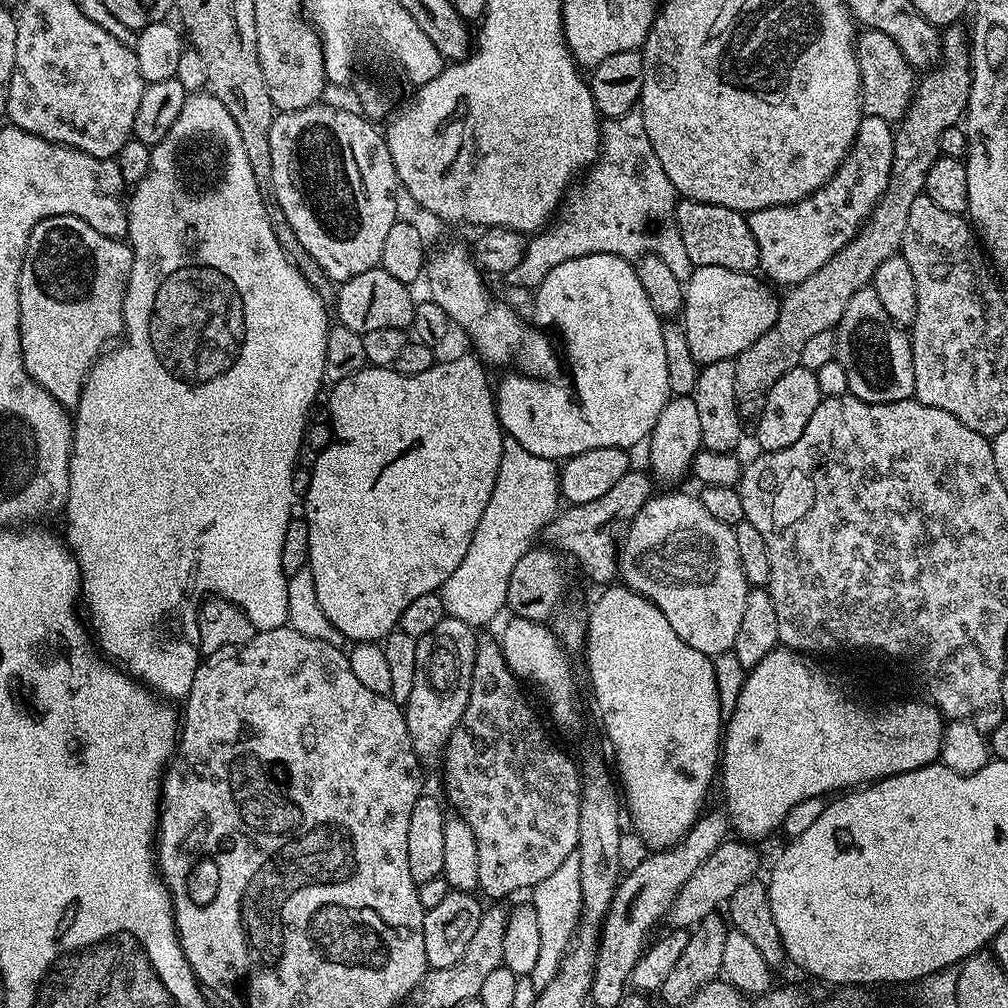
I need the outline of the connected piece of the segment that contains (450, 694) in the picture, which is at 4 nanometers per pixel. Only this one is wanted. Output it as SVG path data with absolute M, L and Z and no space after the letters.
M445 615L442 622L438 622L438 626L434 626L434 630L430 630L430 634L422 634L415 641L414 644L414 687L410 689L410 698L403 705L404 717L406 718L406 726L408 727L408 733L412 739L412 745L414 746L414 754L419 758L421 765L428 766L428 764L439 765L444 753L444 747L448 745L448 739L450 734L456 728L456 723L462 718L462 714L466 710L468 705L468 699L470 698L470 682L472 681L472 675L474 674L474 658L476 657L476 645L478 643L478 636L474 631L474 628L468 625L464 621L460 621L458 618Z

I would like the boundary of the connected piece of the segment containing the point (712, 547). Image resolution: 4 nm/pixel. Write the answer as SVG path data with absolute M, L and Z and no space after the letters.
M664 492L661 496L651 496L641 503L638 514L623 533L618 548L619 579L623 587L646 597L662 610L665 624L678 634L682 642L686 642L688 648L705 658L715 658L734 646L750 587L746 574L742 574L742 562L738 562L738 542L734 542L734 531L729 525L718 522L718 518L710 518L699 495Z

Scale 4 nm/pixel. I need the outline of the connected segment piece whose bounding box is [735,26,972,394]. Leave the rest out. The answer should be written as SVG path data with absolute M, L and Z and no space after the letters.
M948 26L940 37L938 66L925 71L919 77L916 95L906 114L894 128L894 162L890 166L890 182L882 198L874 206L867 224L860 233L826 266L814 270L810 278L800 284L791 285L780 300L778 318L758 342L754 342L742 354L735 357L736 390L739 394L768 392L786 370L800 363L802 346L813 334L830 332L839 324L850 298L858 290L871 285L874 274L886 258L897 255L902 246L902 234L906 234L906 221L914 198L924 195L926 174L930 166L942 155L940 143L945 130L960 124L968 110L970 86L972 85L972 58L970 55L970 32L967 27Z

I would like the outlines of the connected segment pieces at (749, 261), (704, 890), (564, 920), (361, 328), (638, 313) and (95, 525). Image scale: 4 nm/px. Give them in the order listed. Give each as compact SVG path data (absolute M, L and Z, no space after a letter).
M681 199L676 206L676 225L686 245L686 254L690 254L690 262L695 267L722 266L726 270L749 274L759 269L758 242L754 242L754 234L750 234L745 213L735 212L726 206Z
M729 838L722 846L718 846L718 850L714 850L710 858L701 862L690 882L686 882L686 886L682 886L682 890L676 895L676 901L672 903L672 909L666 917L667 923L670 922L672 928L691 929L699 924L702 918L713 915L719 909L716 908L719 904L720 907L727 905L734 890L738 890L738 886L759 873L756 871L760 868L760 856L752 848L755 847L751 843L740 838Z
M575 853L566 858L558 870L535 885L530 892L530 903L538 917L539 937L538 957L534 970L529 976L533 991L540 991L554 978L569 945L575 937L581 914L581 860Z
M382 267L371 268L354 278L343 281L337 287L334 301L335 319L342 326L350 326L350 330L366 333L370 330L386 330L387 328L407 329L412 323L414 299L409 285L398 282L391 274L386 274Z
M586 254L582 258L570 258L570 262L562 262L562 266L554 266L554 270L550 270L550 274L546 274L546 278L542 278L542 282L534 289L532 300L532 308L540 315L539 323L553 324L556 332L560 335L560 340L564 343L564 352L562 348L562 356L566 361L566 372L572 375L572 392L576 397L572 397L564 388L552 384L556 382L545 382L540 378L533 378L523 374L515 374L516 376L508 376L499 385L494 388L496 397L496 413L500 419L500 426L504 429L506 436L518 442L523 449L528 450L531 454L538 455L539 458L548 459L553 462L563 462L569 456L577 456L586 450L598 450L599 448L622 448L632 450L632 447L641 440L647 441L652 434L652 427L658 422L658 414L662 414L662 410L667 406L670 399L668 391L668 383L666 382L666 345L662 343L662 330L664 324L662 317L654 310L654 306L650 306L650 298L646 298L646 290L642 286L642 282L638 282L638 274L636 273L635 263L631 259L623 256L615 256L614 254Z
M201 90L185 95L182 110L174 126L170 126L166 138L151 145L148 173L130 192L126 240L132 245L132 269L128 288L124 292L124 345L105 351L93 364L84 380L78 406L74 409L66 543L78 562L82 604L88 607L87 619L99 651L139 683L176 702L176 699L179 701L187 697L196 667L202 659L200 645L197 644L197 612L205 598L220 597L236 604L253 627L262 632L287 625L288 576L284 572L284 539L288 536L288 519L292 516L294 503L292 473L298 467L308 411L320 392L320 384L325 383L326 334L330 327L330 312L324 309L327 308L326 302L306 282L306 278L302 278L300 271L286 262L286 254L282 254L278 238L274 238L274 230L270 230L258 185L254 183L254 170L250 170L250 158L246 158L246 146L242 146L240 141L238 126L234 126L234 118L230 118L226 106L222 106L211 91Z

